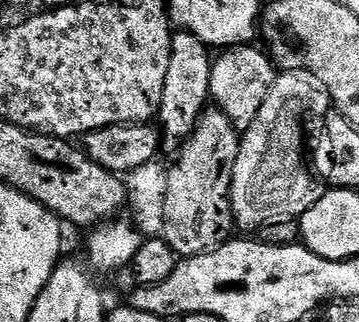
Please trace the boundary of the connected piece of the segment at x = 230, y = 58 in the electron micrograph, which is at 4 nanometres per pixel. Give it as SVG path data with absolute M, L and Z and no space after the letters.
M257 44L231 45L223 48L222 53L212 61L212 83L210 84L210 100L240 131L252 127L256 115L260 115L260 107L264 107L264 99L268 99L268 91L272 91L272 83L277 79L279 70L270 59L270 54L257 49Z

